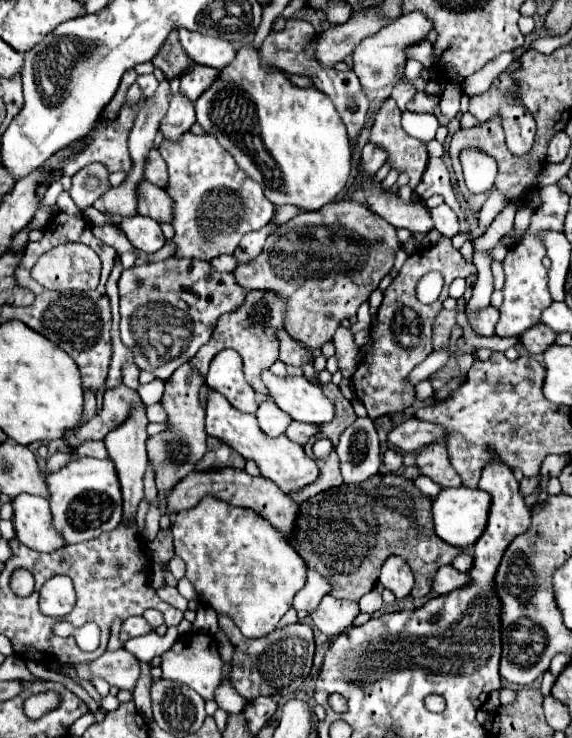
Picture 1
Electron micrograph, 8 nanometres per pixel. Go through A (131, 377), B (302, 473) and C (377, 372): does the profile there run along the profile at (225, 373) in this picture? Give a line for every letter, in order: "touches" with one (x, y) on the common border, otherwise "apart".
A: apart
B: touches (229, 401)
C: apart

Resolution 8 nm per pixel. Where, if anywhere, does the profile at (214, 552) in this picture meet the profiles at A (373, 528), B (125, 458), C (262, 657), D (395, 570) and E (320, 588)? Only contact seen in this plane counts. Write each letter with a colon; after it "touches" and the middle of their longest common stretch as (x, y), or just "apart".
A: touches (296, 552)
B: apart
C: touches (241, 631)
D: apart
E: touches (301, 588)

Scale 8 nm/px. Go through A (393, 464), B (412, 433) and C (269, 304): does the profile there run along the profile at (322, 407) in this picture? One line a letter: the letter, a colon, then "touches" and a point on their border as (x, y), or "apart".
A: apart
B: apart
C: touches (262, 380)

